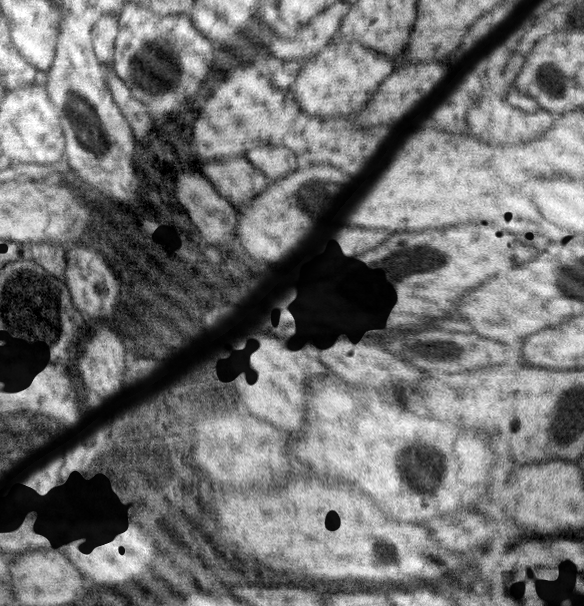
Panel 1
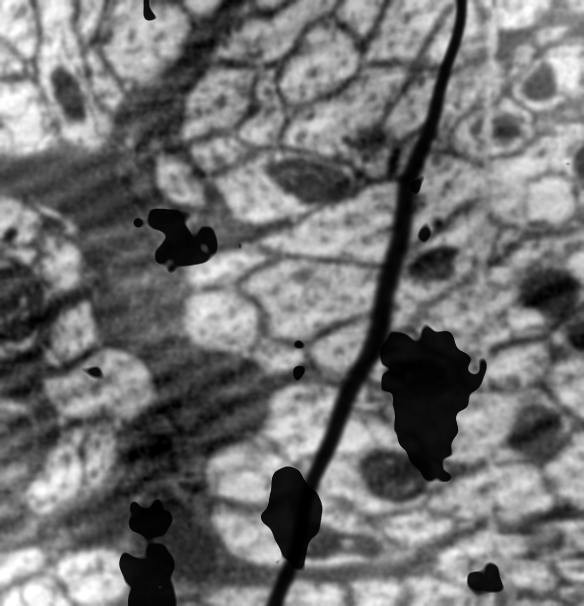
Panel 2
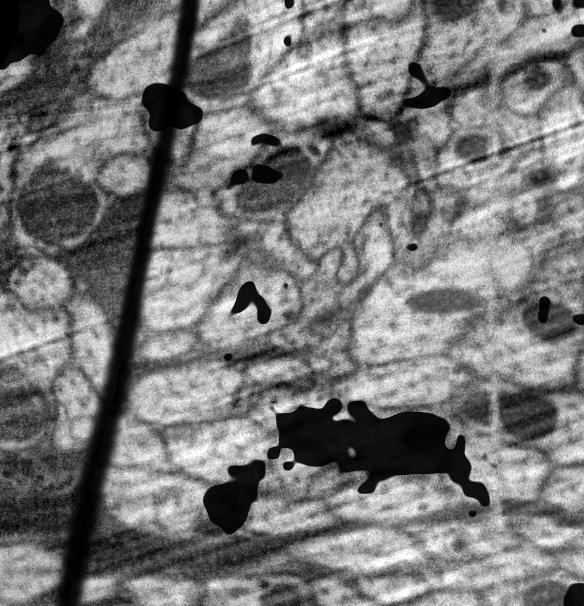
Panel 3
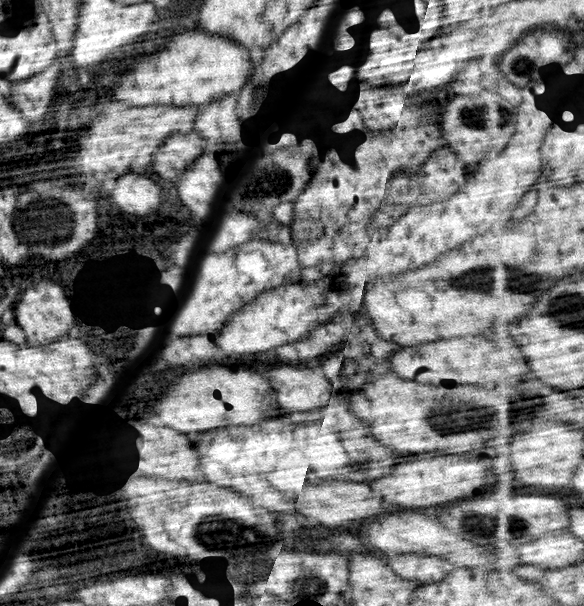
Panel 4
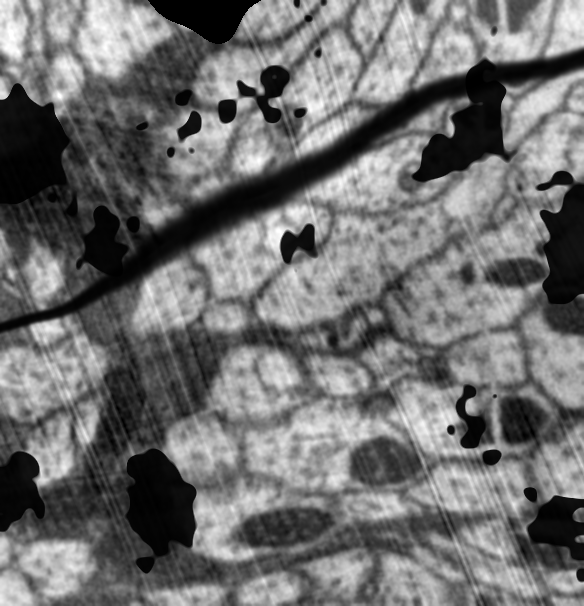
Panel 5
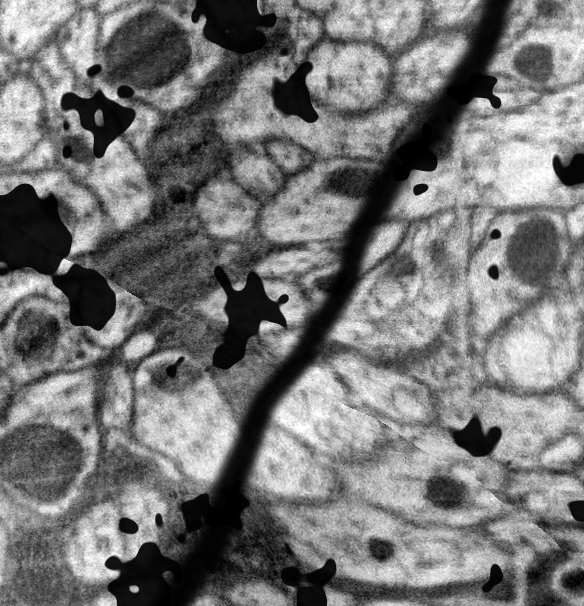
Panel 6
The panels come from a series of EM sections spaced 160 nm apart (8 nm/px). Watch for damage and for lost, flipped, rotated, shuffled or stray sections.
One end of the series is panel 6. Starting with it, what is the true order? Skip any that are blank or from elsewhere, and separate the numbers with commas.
6, 1, 2, 5, 4, 3

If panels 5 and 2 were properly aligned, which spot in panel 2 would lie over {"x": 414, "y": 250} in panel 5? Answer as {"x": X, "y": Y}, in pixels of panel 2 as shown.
{"x": 420, "y": 277}

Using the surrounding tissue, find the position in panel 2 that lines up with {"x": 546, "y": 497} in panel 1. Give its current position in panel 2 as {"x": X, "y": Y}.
{"x": 536, "y": 496}

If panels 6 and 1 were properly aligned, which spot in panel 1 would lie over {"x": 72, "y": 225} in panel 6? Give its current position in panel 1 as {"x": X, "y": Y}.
{"x": 96, "y": 224}

